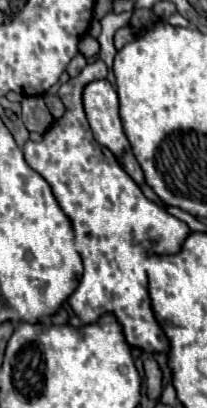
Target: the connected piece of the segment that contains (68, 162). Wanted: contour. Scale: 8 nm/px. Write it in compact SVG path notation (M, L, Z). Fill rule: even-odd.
M87 63L75 79L59 87L65 115L55 119L39 143L27 141L25 161L53 189L61 209L73 221L75 249L83 259L83 275L67 303L83 323L95 323L103 313L113 313L123 325L127 343L149 353L169 351L169 339L159 327L147 289L145 259L149 255L175 255L191 229L163 207L151 203L137 183L117 163L117 157L99 145L83 111L83 89L91 81L105 79L105 63Z

